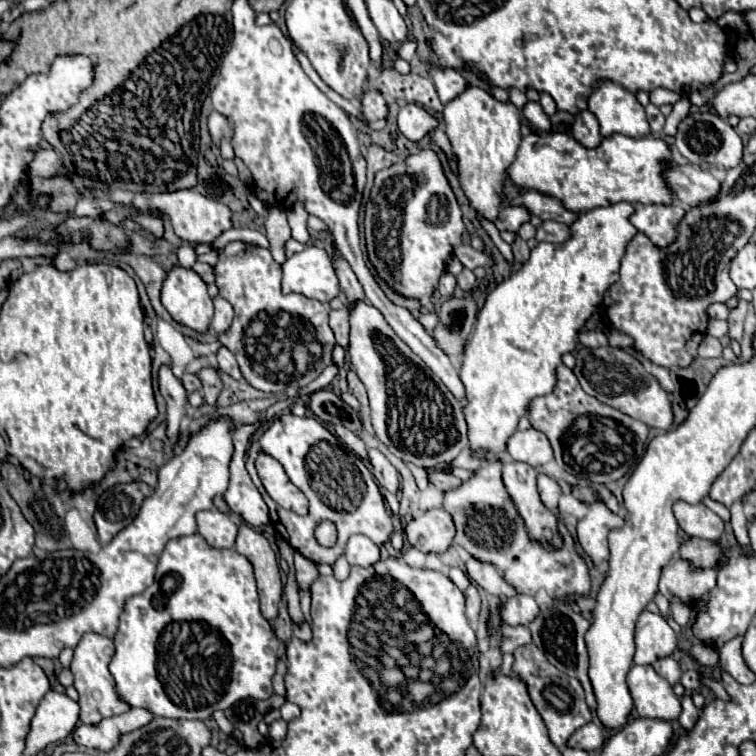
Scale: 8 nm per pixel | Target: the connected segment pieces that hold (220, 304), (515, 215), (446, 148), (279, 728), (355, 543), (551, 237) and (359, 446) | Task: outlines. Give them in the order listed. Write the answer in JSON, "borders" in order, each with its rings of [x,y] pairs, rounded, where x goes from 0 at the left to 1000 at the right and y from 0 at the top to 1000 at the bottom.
{"borders":[[[[287,390],[287,393],[282,396],[282,401],[284,401],[284,417],[282,417],[279,433],[282,433],[284,440],[295,440],[295,438],[306,430],[306,425],[308,425],[308,406],[306,406],[306,401],[303,401],[300,396],[295,396],[292,390]]],[[[665,274],[663,284],[655,292],[655,298],[657,298],[660,306],[679,306],[679,308],[684,308],[689,295],[694,295],[694,292],[700,292],[697,276],[692,276],[692,274]]],[[[581,171],[581,173],[575,173],[573,176],[573,189],[591,205],[591,208],[597,208],[599,205],[599,194],[597,194],[597,189],[594,189],[594,181],[589,179],[589,173],[586,171]]],[[[366,951],[356,959],[356,972],[353,975],[358,980],[372,980],[377,975],[377,970],[380,970],[380,956],[374,951]]],[[[464,708],[459,716],[456,737],[464,747],[488,750],[501,742],[501,724],[483,708]]],[[[718,292],[718,298],[710,303],[708,316],[726,321],[745,321],[753,316],[753,300],[737,292]]],[[[443,562],[443,575],[470,599],[470,602],[475,602],[475,604],[480,604],[480,607],[485,607],[485,594],[483,594],[483,586],[470,575],[470,573],[464,573],[462,567],[456,567],[454,562]]]]}

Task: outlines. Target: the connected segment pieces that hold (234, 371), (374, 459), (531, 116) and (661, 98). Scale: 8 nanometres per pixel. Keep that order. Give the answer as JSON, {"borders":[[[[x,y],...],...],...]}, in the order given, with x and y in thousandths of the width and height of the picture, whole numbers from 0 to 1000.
{"borders":[[[[290,459],[287,464],[287,478],[290,478],[290,488],[300,496],[306,496],[308,501],[319,501],[319,491],[316,483],[311,478],[311,470],[300,462],[300,459]]],[[[488,594],[488,610],[493,615],[493,628],[501,636],[501,642],[507,647],[512,647],[515,652],[525,652],[528,649],[528,639],[530,639],[528,623],[499,594]]],[[[697,134],[694,142],[692,142],[692,155],[697,155],[710,171],[716,173],[726,173],[729,171],[729,163],[726,163],[726,155],[721,152],[718,142],[710,136],[710,134]]],[[[864,118],[864,120],[858,123],[858,128],[861,128],[861,136],[864,136],[864,139],[874,142],[877,136],[893,136],[893,134],[898,131],[898,123],[890,123],[890,120],[885,120],[885,118]]]]}

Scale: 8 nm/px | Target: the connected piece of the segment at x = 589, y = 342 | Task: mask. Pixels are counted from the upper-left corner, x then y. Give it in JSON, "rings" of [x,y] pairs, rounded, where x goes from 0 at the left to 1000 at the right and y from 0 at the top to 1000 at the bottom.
{"rings":[[[796,438],[767,439],[765,447],[767,454],[779,460],[790,460],[804,456],[804,447]]]}

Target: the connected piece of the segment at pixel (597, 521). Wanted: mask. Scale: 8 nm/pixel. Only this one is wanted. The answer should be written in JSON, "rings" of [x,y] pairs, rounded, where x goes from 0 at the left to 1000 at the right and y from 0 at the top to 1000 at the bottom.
{"rings":[[[798,663],[776,668],[776,681],[763,694],[763,713],[774,731],[784,739],[787,747],[795,747],[806,739],[806,702],[827,692],[816,679],[811,679]]]}

